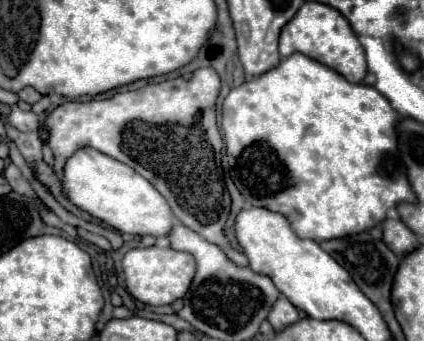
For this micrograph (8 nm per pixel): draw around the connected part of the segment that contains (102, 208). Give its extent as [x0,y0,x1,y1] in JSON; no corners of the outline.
[61,148,175,238]

